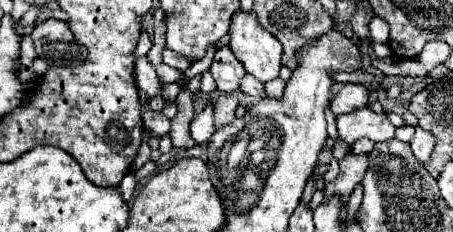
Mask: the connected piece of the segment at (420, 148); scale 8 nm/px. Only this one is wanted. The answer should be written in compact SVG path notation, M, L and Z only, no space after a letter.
M415 126L415 136L413 136L413 140L411 140L411 150L413 150L413 154L417 156L417 160L419 160L421 164L429 164L433 146L435 146L433 134L421 130L419 126Z

